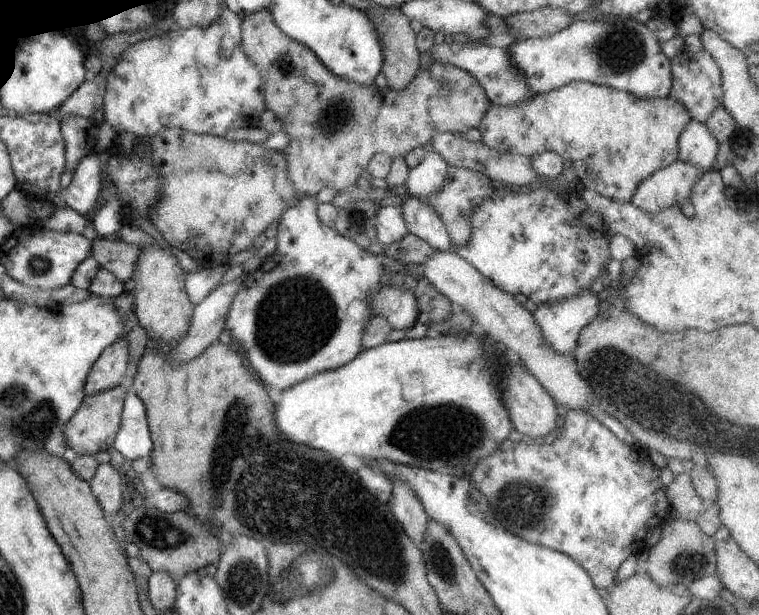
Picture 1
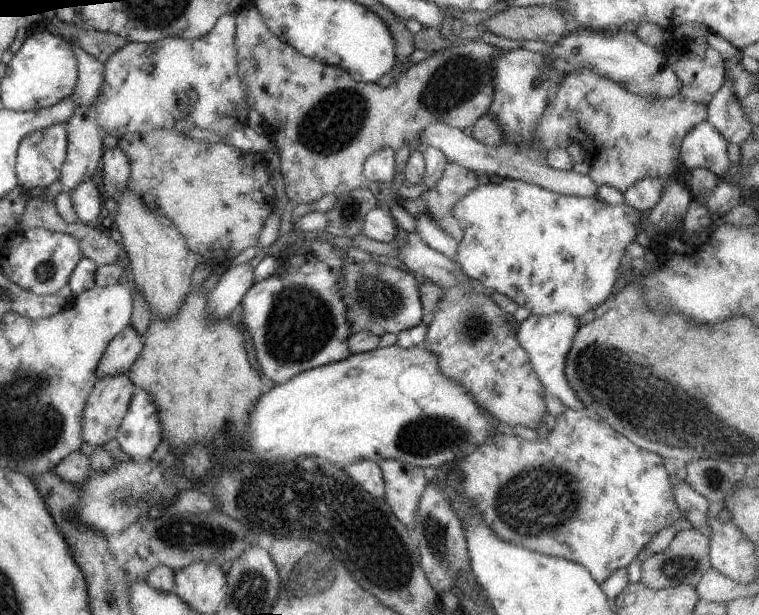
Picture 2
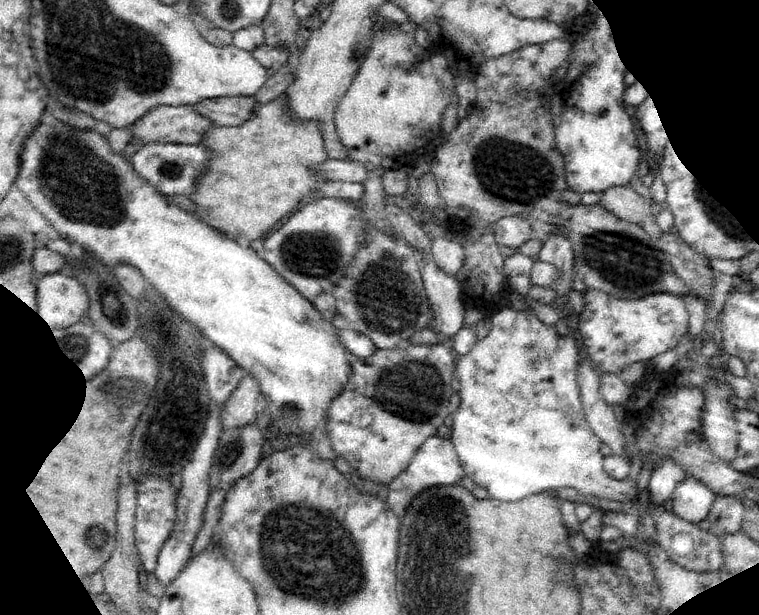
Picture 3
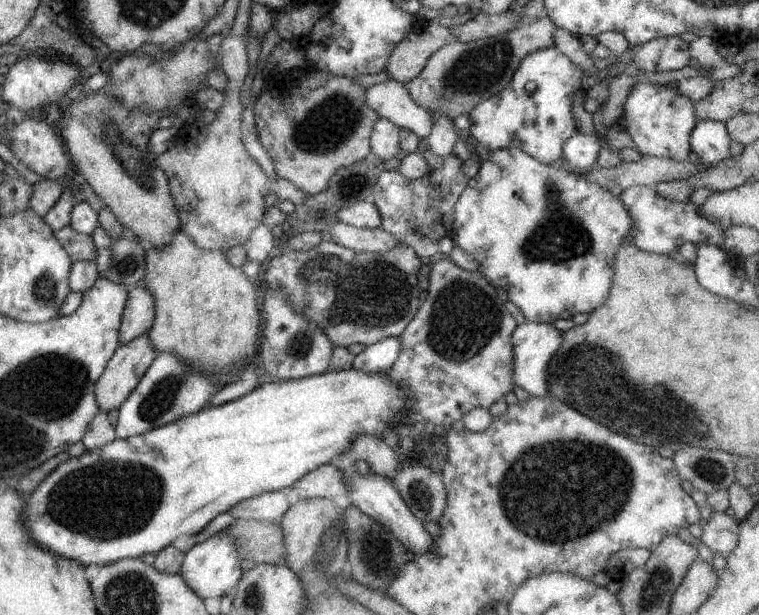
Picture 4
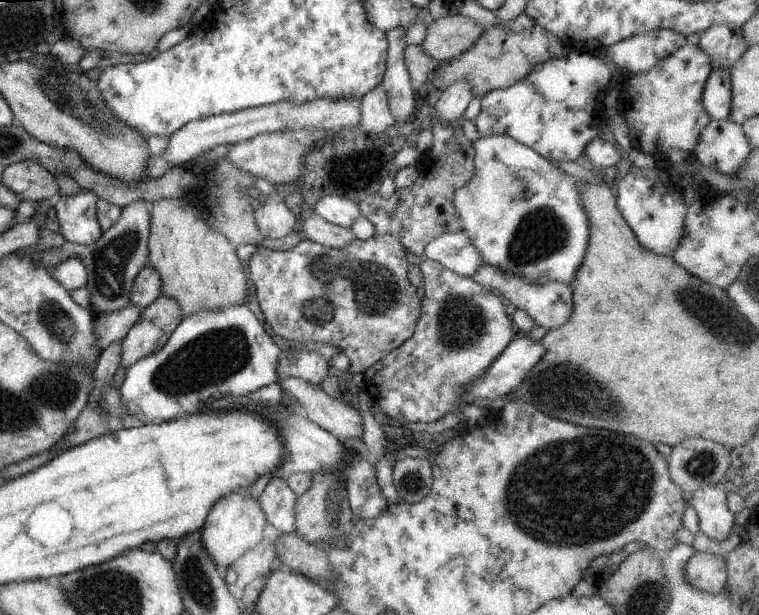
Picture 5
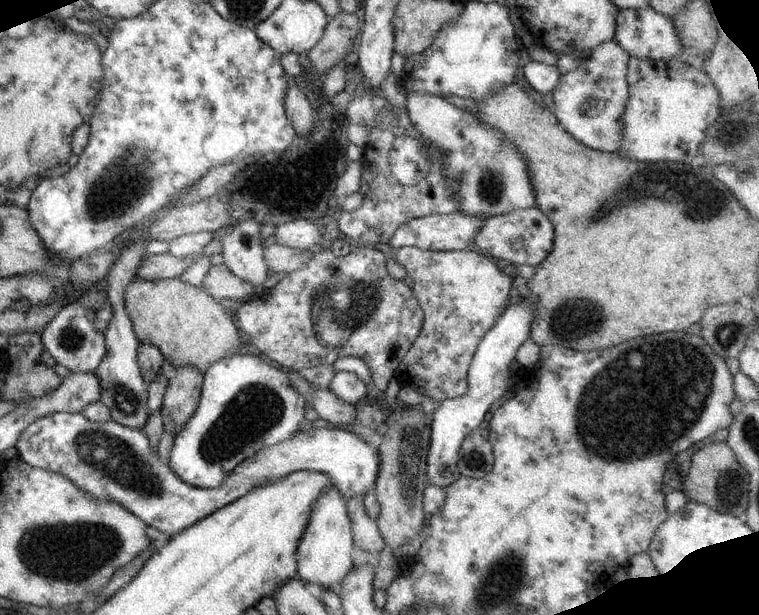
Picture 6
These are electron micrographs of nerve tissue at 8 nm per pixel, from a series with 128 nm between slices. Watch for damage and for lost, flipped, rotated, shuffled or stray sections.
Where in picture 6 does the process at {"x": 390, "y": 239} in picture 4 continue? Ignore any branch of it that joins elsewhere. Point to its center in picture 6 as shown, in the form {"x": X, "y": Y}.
{"x": 279, "y": 259}

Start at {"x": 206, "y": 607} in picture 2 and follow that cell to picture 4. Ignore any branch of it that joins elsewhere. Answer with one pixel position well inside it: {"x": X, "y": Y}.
{"x": 212, "y": 568}

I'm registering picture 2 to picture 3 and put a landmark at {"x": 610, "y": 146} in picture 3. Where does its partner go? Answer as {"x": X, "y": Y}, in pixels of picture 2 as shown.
{"x": 362, "y": 27}

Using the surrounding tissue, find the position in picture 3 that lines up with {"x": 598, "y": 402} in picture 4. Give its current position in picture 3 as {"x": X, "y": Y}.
{"x": 413, "y": 543}

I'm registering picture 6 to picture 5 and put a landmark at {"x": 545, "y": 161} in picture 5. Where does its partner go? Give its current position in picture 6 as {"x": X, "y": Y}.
{"x": 477, "y": 109}

